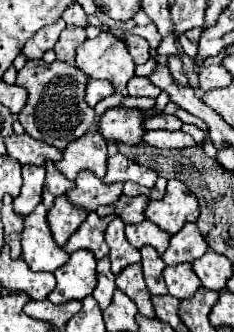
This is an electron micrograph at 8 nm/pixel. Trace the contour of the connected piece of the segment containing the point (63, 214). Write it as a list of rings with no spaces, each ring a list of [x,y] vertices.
[[[63,194],[55,200],[55,206],[47,214],[47,222],[51,226],[51,234],[59,246],[65,246],[69,236],[79,228],[79,224],[87,218],[89,212],[85,212],[79,206],[73,206],[69,198]]]

